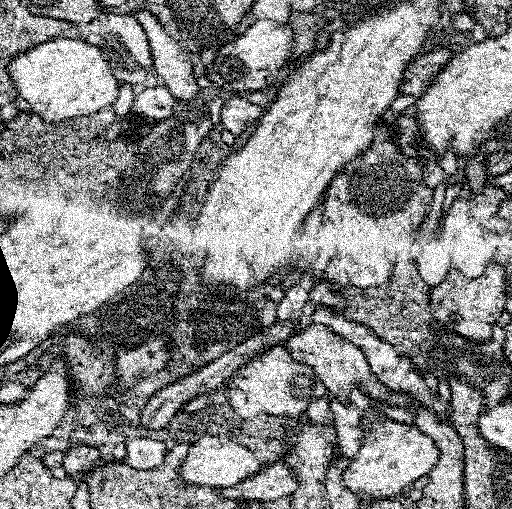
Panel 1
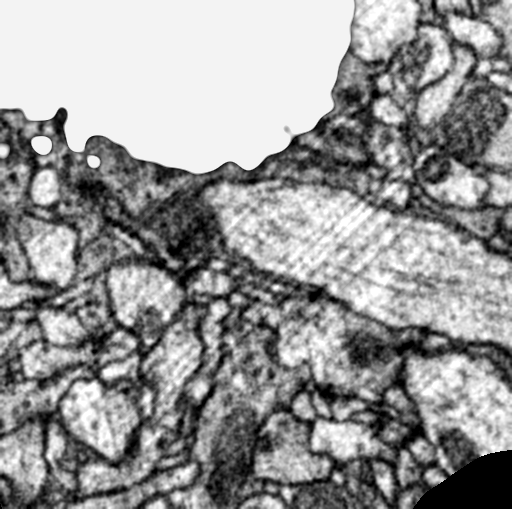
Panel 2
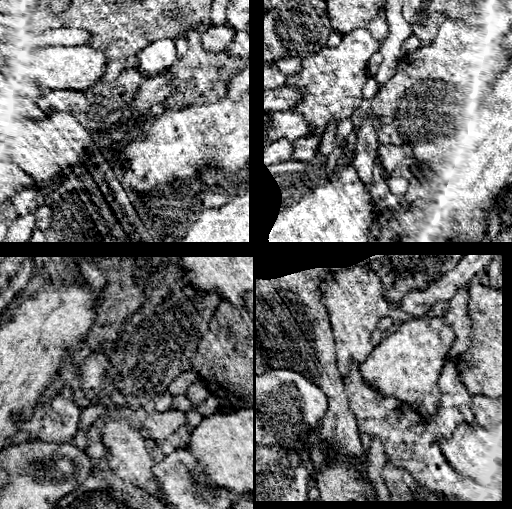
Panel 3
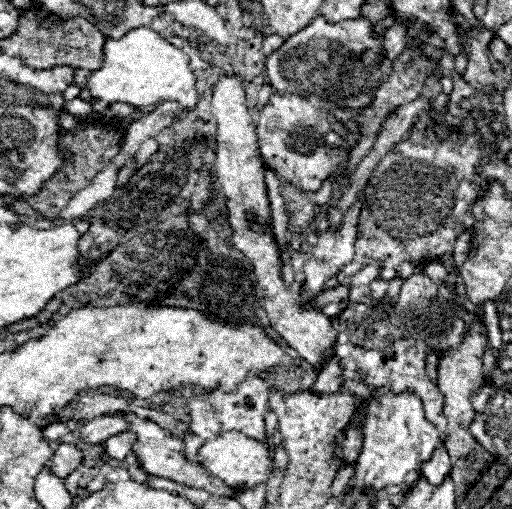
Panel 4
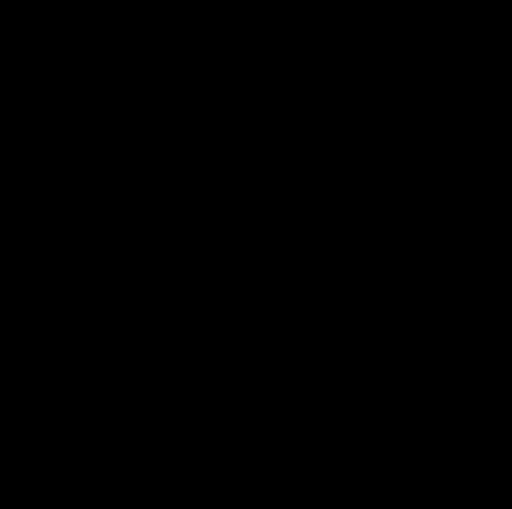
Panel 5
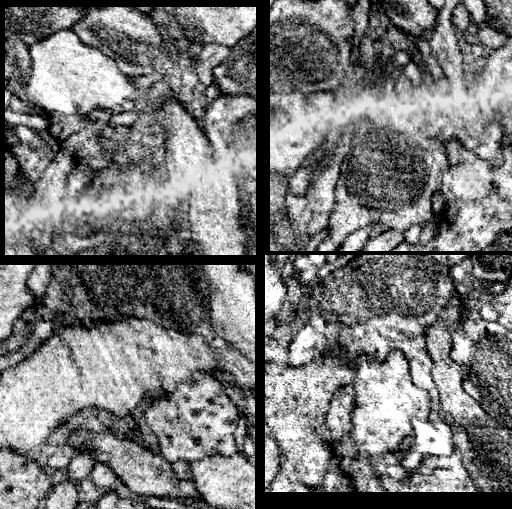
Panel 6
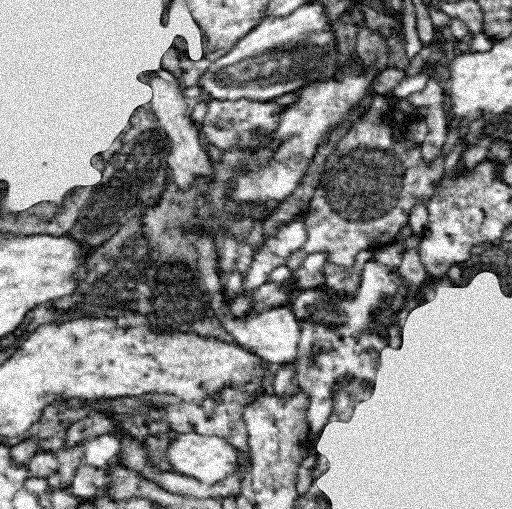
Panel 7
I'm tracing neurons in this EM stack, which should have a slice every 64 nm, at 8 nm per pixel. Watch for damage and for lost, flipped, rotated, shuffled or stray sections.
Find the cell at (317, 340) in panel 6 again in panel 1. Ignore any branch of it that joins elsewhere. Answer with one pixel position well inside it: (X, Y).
(319, 411)

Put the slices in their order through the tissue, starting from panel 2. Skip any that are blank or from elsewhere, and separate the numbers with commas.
2, 1, 3, 7, 4, 6

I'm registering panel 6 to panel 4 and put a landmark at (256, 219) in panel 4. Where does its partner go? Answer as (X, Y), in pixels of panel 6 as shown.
(220, 216)

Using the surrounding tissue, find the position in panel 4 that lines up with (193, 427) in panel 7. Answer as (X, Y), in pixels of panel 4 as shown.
(222, 427)

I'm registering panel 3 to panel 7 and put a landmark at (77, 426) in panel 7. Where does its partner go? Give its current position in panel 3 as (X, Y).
(186, 74)

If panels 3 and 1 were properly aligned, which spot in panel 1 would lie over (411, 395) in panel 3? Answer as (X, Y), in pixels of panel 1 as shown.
(393, 420)

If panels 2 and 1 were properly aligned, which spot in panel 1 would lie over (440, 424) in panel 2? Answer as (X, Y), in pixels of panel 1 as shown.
(472, 141)

